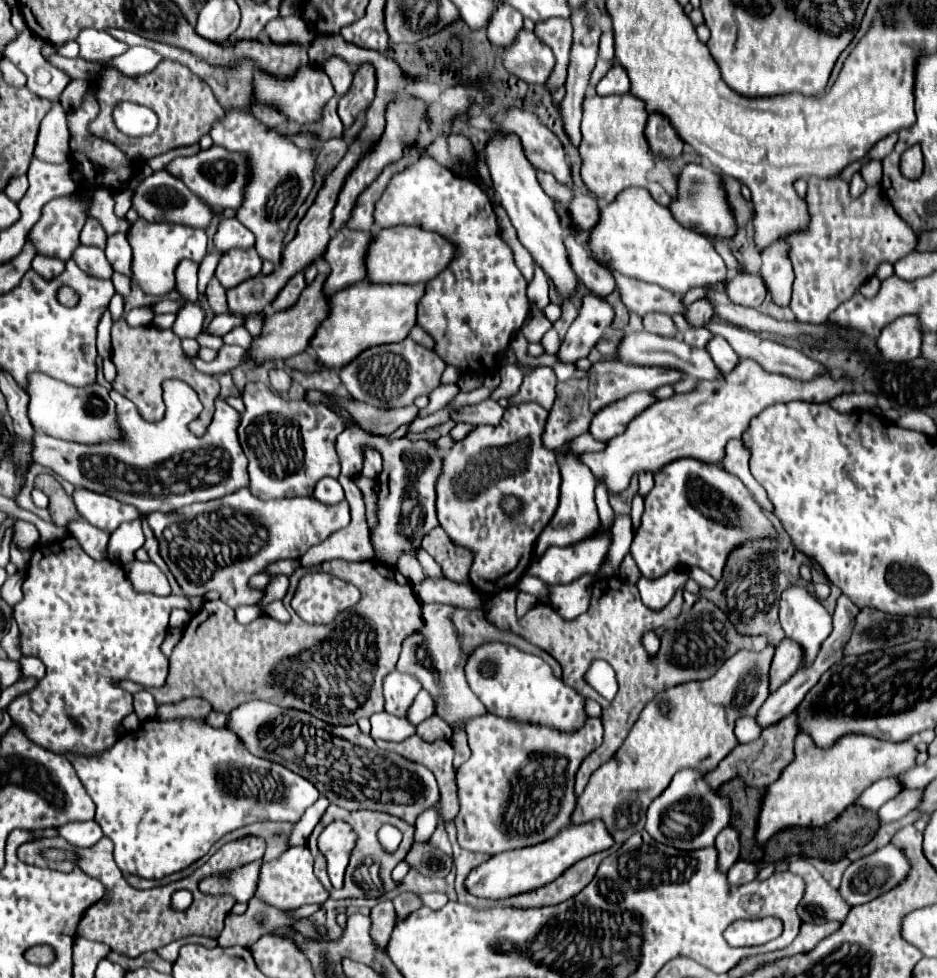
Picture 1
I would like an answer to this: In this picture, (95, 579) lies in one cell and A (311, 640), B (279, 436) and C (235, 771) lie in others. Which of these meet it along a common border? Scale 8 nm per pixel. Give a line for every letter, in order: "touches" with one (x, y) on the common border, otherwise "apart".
A: touches (166, 677)
B: apart
C: touches (96, 754)

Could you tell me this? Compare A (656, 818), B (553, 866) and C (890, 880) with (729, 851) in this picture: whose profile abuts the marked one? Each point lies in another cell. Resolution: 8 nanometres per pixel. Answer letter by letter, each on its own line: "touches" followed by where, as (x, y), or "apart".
A: touches (718, 834)
B: apart
C: apart

